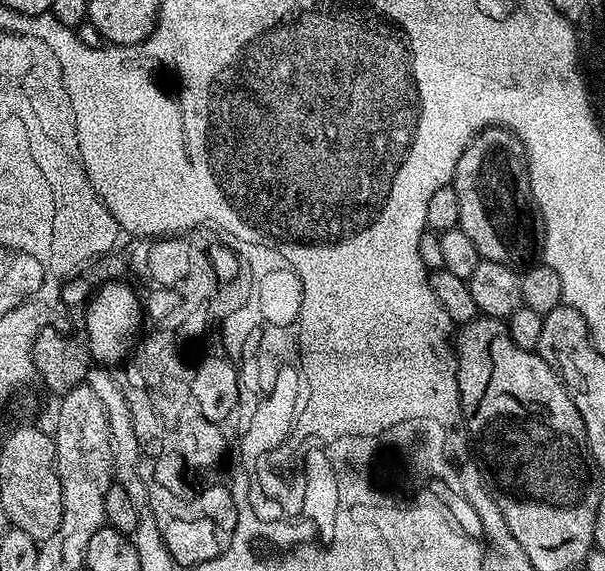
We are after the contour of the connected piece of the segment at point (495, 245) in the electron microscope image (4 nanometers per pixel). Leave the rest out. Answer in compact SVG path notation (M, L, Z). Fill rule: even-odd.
M486 127L474 137L473 142L461 153L459 163L453 172L451 182L459 195L459 228L475 243L482 261L494 261L514 267L525 267L530 264L529 256L533 248L538 248L539 233L533 230L535 225L535 206L533 192L529 186L529 162L525 156L523 143L513 134L512 129Z

